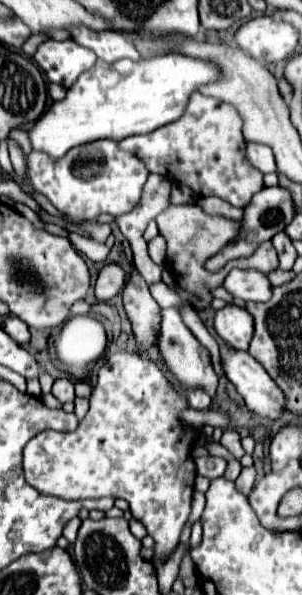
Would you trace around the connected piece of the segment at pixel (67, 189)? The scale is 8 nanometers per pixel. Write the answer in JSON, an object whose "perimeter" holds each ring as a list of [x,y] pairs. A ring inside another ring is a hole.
{"perimeter":[[[109,139],[79,145],[59,161],[33,151],[27,155],[27,173],[33,189],[75,221],[91,221],[103,213],[113,217],[129,213],[139,203],[141,189],[149,175],[135,155],[121,151],[117,143]]]}

